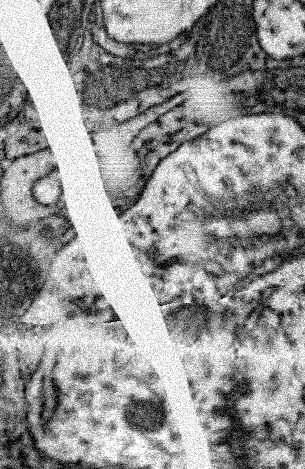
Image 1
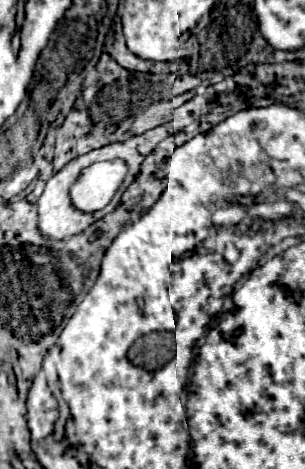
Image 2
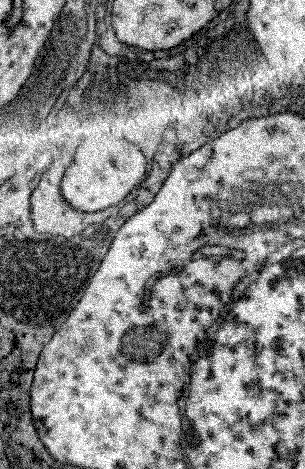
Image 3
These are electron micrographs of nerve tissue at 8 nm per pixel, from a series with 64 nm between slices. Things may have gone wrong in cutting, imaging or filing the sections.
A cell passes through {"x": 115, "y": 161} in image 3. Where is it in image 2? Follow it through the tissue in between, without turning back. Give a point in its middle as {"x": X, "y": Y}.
{"x": 93, "y": 190}

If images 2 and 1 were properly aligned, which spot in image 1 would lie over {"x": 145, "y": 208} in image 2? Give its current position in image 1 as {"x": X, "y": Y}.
{"x": 130, "y": 198}

